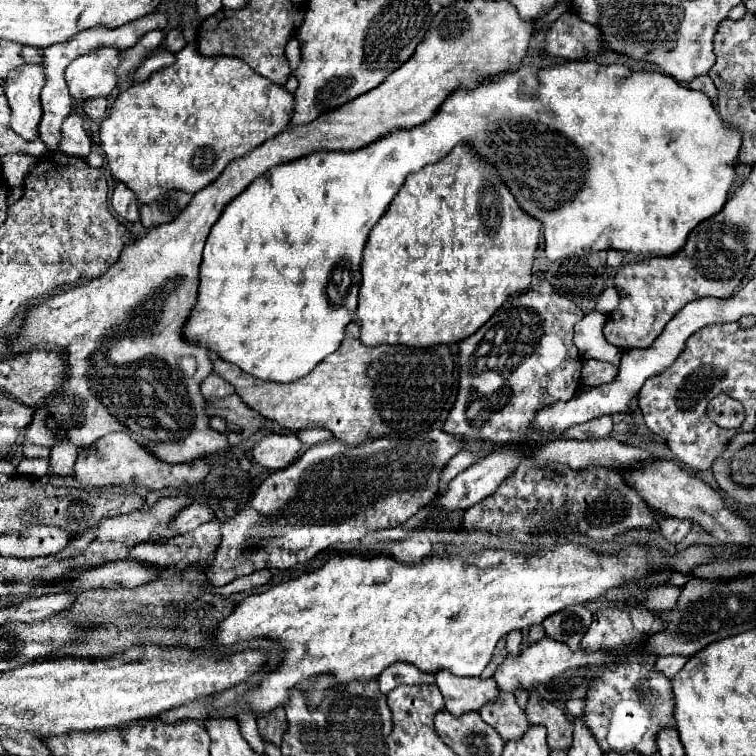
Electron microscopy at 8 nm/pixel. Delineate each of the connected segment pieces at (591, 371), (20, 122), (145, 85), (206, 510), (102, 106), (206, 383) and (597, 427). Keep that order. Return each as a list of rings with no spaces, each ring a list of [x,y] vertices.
[[[585,359],[581,369],[581,383],[587,387],[599,387],[599,385],[611,383],[615,379],[615,373],[617,373],[617,367],[611,363]]]
[[[25,63],[13,69],[7,77],[7,101],[11,109],[9,127],[27,141],[37,139],[37,125],[41,121],[39,93],[45,85],[43,65]]]
[[[195,43],[175,53],[175,63],[153,73],[149,79],[127,87],[113,101],[99,129],[99,145],[115,181],[129,187],[141,205],[151,203],[165,191],[177,189],[197,193],[213,183],[227,163],[259,147],[273,135],[285,131],[293,115],[293,95],[281,85],[269,83],[237,57],[203,57]]]
[[[193,503],[189,507],[185,507],[185,511],[181,511],[181,515],[177,515],[177,519],[173,519],[173,523],[169,523],[169,529],[177,535],[193,531],[195,527],[203,525],[205,521],[217,519],[217,513],[205,505],[205,503]]]
[[[97,97],[97,99],[87,99],[83,103],[83,111],[87,117],[101,121],[105,117],[105,109],[107,109],[107,97]]]
[[[211,373],[209,377],[205,377],[201,381],[201,393],[203,393],[203,397],[209,399],[209,397],[227,397],[227,395],[231,395],[235,391],[225,379],[221,379],[219,375]]]
[[[597,417],[577,427],[569,427],[569,431],[565,431],[565,437],[567,439],[601,439],[601,437],[609,437],[611,429],[613,429],[611,417]]]

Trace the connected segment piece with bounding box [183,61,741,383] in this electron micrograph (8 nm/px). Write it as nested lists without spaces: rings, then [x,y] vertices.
[[[573,61],[573,63],[553,65],[553,67],[545,67],[545,69],[537,69],[537,67],[527,65],[527,67],[523,67],[523,69],[515,71],[515,73],[497,75],[497,77],[493,77],[491,81],[479,83],[479,85],[477,85],[475,89],[471,89],[471,91],[455,91],[455,93],[441,105],[441,109],[437,111],[437,115],[433,115],[427,123],[423,123],[423,125],[419,125],[419,127],[405,129],[405,131],[403,131],[403,129],[401,129],[401,131],[393,131],[393,133],[389,133],[387,137],[383,137],[383,139],[379,139],[379,141],[375,141],[375,143],[371,143],[369,147],[363,147],[363,149],[359,149],[359,151],[349,151],[349,153],[317,151],[317,153],[313,153],[313,155],[309,155],[309,157],[303,157],[303,159],[297,159],[297,161],[293,161],[293,163],[277,165],[277,167],[273,167],[271,171],[267,171],[267,175],[261,175],[259,179],[255,179],[255,183],[251,183],[237,199],[233,199],[233,201],[229,203],[229,207],[225,207],[221,219],[213,225],[213,229],[211,229],[211,233],[209,233],[209,239],[207,239],[205,251],[203,251],[203,261],[201,261],[201,277],[199,277],[197,303],[195,303],[195,307],[193,307],[193,313],[191,313],[189,319],[185,321],[183,337],[185,337],[187,341],[193,341],[193,343],[197,343],[197,345],[201,345],[201,347],[213,351],[219,359],[229,361],[229,363],[235,363],[235,365],[241,367],[245,373],[249,373],[249,375],[253,375],[253,377],[257,377],[257,379],[263,379],[263,381],[293,383],[293,381],[305,377],[317,363],[321,363],[327,355],[331,355],[333,351],[339,349],[339,345],[341,345],[341,341],[343,341],[343,335],[345,335],[345,327],[355,319],[357,291],[359,291],[359,283],[361,283],[361,269],[359,269],[359,265],[361,265],[361,253],[363,253],[363,247],[365,247],[365,243],[367,243],[367,235],[369,235],[371,227],[373,227],[373,225],[379,221],[379,217],[387,211],[391,199],[397,195],[397,191],[399,191],[399,187],[403,185],[403,181],[405,181],[407,175],[421,171],[425,165],[431,165],[431,163],[441,161],[457,143],[471,143],[483,159],[491,161],[491,163],[499,169],[499,175],[501,175],[501,177],[505,179],[505,183],[509,185],[509,189],[511,189],[511,193],[515,195],[517,203],[519,203],[531,217],[535,217],[535,219],[539,219],[539,221],[543,223],[545,255],[547,255],[547,259],[557,261],[557,259],[565,259],[565,257],[575,257],[575,255],[579,255],[579,253],[583,253],[583,251],[587,251],[587,249],[593,249],[593,251],[609,251],[609,249],[615,249],[615,251],[649,253],[649,255],[675,255],[677,251],[681,251],[681,247],[685,245],[685,239],[689,237],[689,231],[693,231],[693,227],[697,227],[697,223],[701,223],[701,221],[705,221],[705,219],[717,215],[717,211],[721,211],[721,207],[725,205],[725,201],[727,201],[727,197],[729,197],[729,191],[731,191],[731,187],[733,187],[733,183],[735,183],[735,165],[737,165],[737,157],[739,157],[739,149],[741,149],[741,131],[737,131],[737,127],[725,123],[725,121],[717,115],[717,111],[713,109],[711,99],[709,99],[705,93],[697,93],[697,91],[689,89],[689,87],[685,87],[685,85],[679,85],[679,83],[677,83],[675,79],[671,79],[669,75],[661,75],[661,73],[657,73],[657,71],[653,71],[653,73],[649,73],[649,71],[631,71],[627,65],[599,65],[599,63],[593,63],[593,61]]]

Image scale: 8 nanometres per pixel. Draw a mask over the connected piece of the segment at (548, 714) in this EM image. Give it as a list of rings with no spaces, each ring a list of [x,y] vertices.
[[[535,693],[529,697],[525,715],[531,725],[543,725],[547,729],[547,743],[551,749],[569,749],[573,743],[573,723],[553,703],[539,699]]]

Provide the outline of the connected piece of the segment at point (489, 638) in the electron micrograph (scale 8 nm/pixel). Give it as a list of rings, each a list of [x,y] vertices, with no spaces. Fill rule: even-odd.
[[[565,541],[565,543],[557,543],[557,547],[553,547],[551,551],[547,551],[545,555],[535,555],[535,557],[525,557],[525,555],[511,555],[511,553],[505,553],[505,551],[485,551],[483,555],[463,555],[463,557],[455,557],[455,555],[445,555],[445,557],[433,557],[429,561],[423,561],[421,565],[401,565],[397,563],[395,559],[389,559],[385,555],[379,555],[379,557],[333,557],[331,561],[327,561],[327,565],[323,565],[321,569],[313,571],[313,573],[307,573],[307,575],[301,575],[299,579],[293,579],[293,581],[287,581],[287,583],[281,583],[277,587],[271,587],[267,589],[265,593],[257,593],[257,595],[249,595],[245,597],[233,611],[233,615],[229,615],[229,619],[223,619],[219,625],[217,625],[217,631],[215,631],[215,639],[213,639],[213,645],[215,647],[231,647],[235,643],[241,643],[241,641],[251,641],[251,639],[257,639],[257,637],[267,637],[267,639],[273,639],[273,641],[279,641],[281,643],[281,649],[283,649],[283,657],[279,661],[279,665],[271,671],[271,675],[267,675],[265,679],[261,679],[257,683],[257,687],[253,687],[251,691],[247,691],[243,695],[243,703],[249,711],[253,711],[255,715],[267,715],[271,713],[275,707],[283,707],[287,701],[289,701],[289,691],[293,687],[301,687],[305,681],[309,681],[313,675],[317,677],[313,681],[313,689],[309,691],[307,695],[307,705],[309,709],[317,709],[319,703],[325,699],[325,691],[329,687],[333,687],[333,683],[351,683],[351,681],[373,681],[381,675],[381,671],[393,663],[411,663],[415,665],[419,671],[423,673],[437,673],[441,669],[447,669],[451,671],[453,675],[457,677],[477,677],[481,675],[481,671],[487,667],[487,663],[491,661],[491,655],[493,655],[493,649],[497,645],[497,641],[507,635],[509,631],[515,631],[515,629],[527,629],[531,625],[537,625],[537,623],[543,623],[543,619],[547,619],[549,615],[573,605],[573,603],[587,603],[591,599],[597,599],[599,595],[607,593],[609,589],[615,589],[623,583],[629,583],[629,581],[637,581],[641,577],[645,577],[649,571],[655,571],[659,565],[661,565],[661,559],[663,559],[663,553],[655,547],[645,547],[645,545],[629,545],[625,547],[625,551],[621,555],[597,555],[593,553],[589,547],[585,545],[577,545],[577,543],[571,543],[571,541]]]

